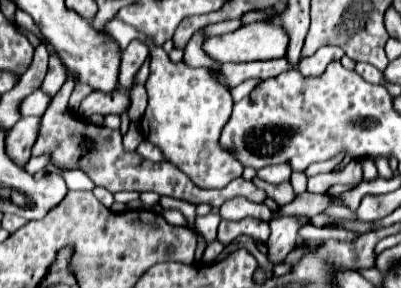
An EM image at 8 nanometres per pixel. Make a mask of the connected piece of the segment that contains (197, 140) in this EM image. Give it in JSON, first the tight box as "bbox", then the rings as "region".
{"bbox":[108,18,242,188],"region":[[[114,18],[108,22],[110,36],[124,48],[132,40],[140,40],[150,48],[150,76],[146,80],[148,108],[142,116],[144,138],[156,144],[164,158],[176,164],[190,180],[200,188],[224,188],[234,178],[242,176],[242,164],[220,144],[222,128],[232,114],[230,92],[216,82],[208,68],[192,68],[180,62],[172,62],[162,46],[156,46],[150,36]]]}

